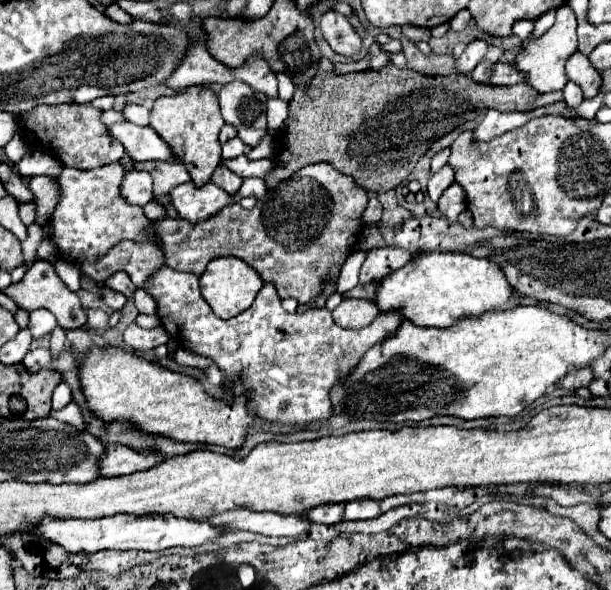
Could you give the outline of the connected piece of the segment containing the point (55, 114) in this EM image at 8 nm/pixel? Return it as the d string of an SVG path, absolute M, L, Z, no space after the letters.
M64 103L64 105L38 105L30 113L24 113L20 121L22 131L30 139L30 143L54 151L64 167L96 169L102 165L116 163L124 157L124 147L108 135L106 125L102 123L100 117L102 111L94 109L90 103L86 105Z

